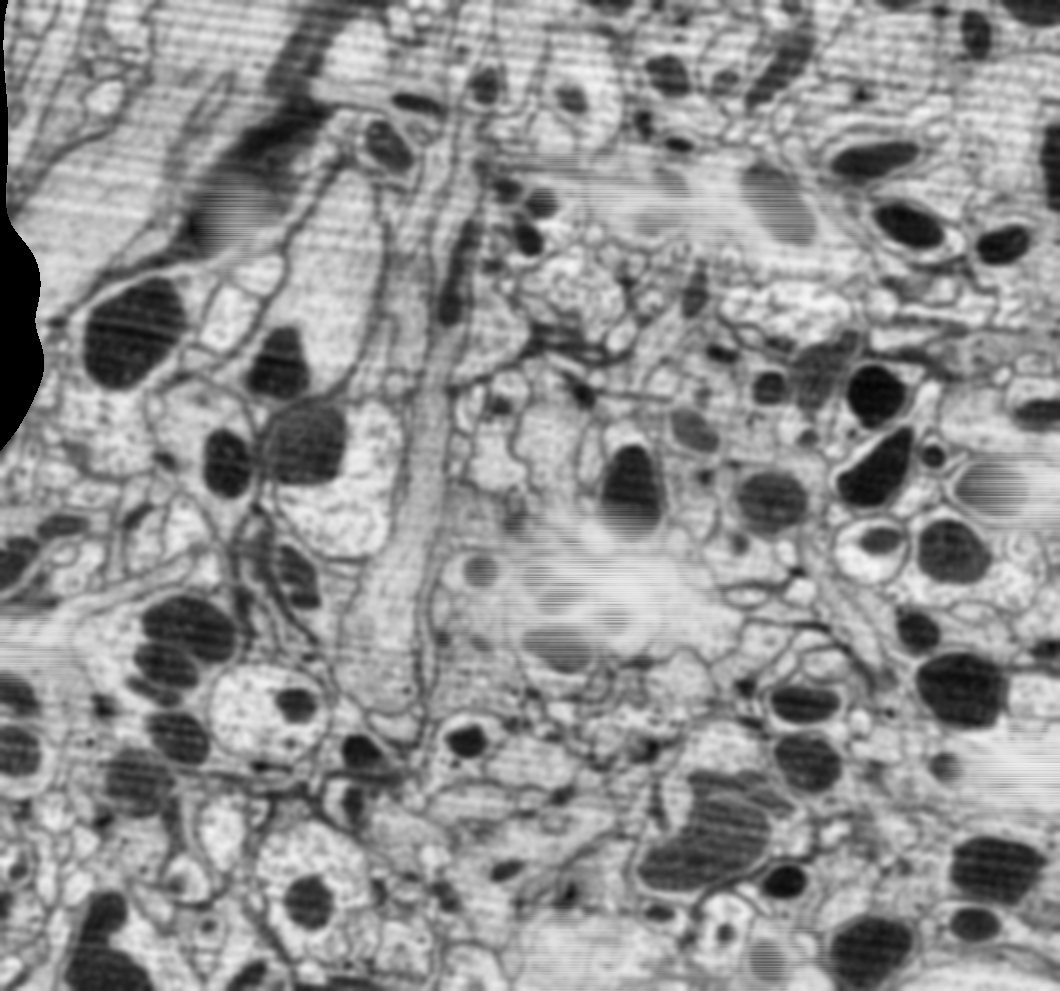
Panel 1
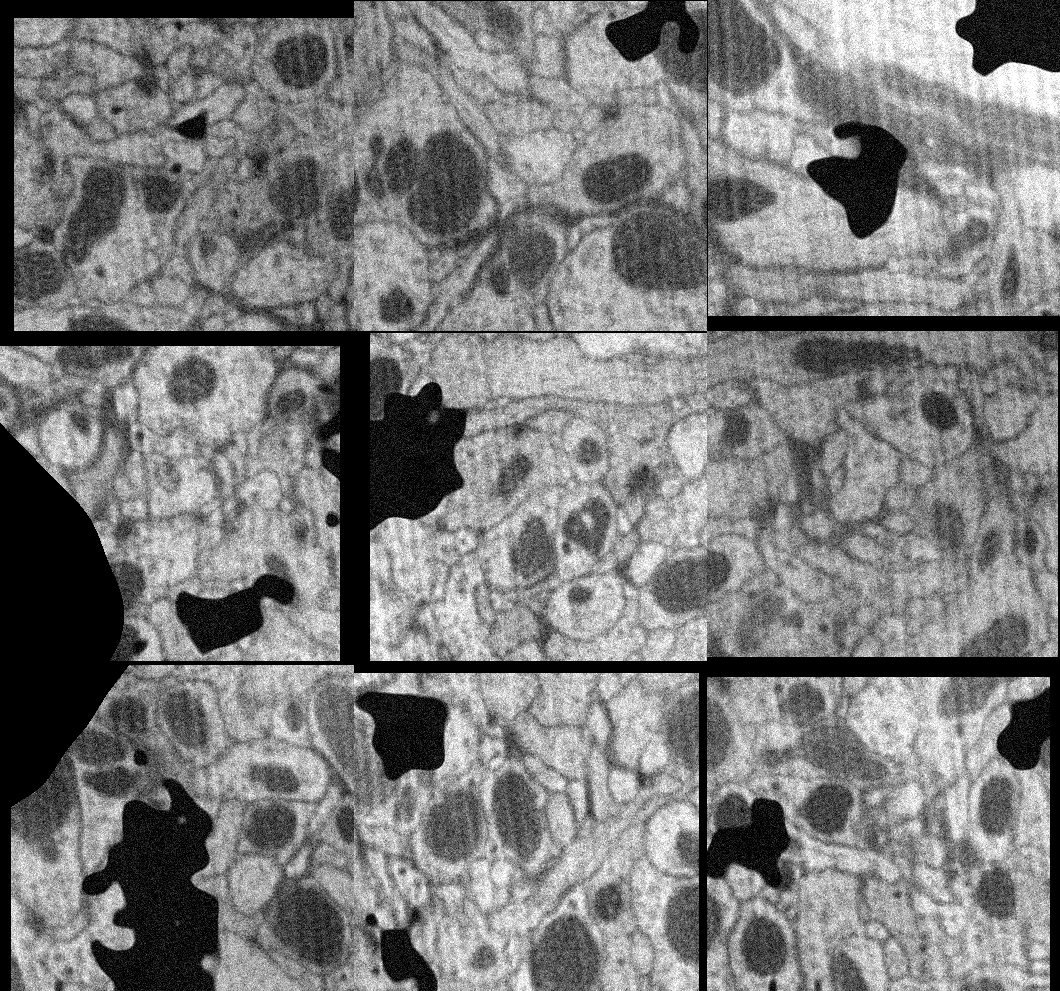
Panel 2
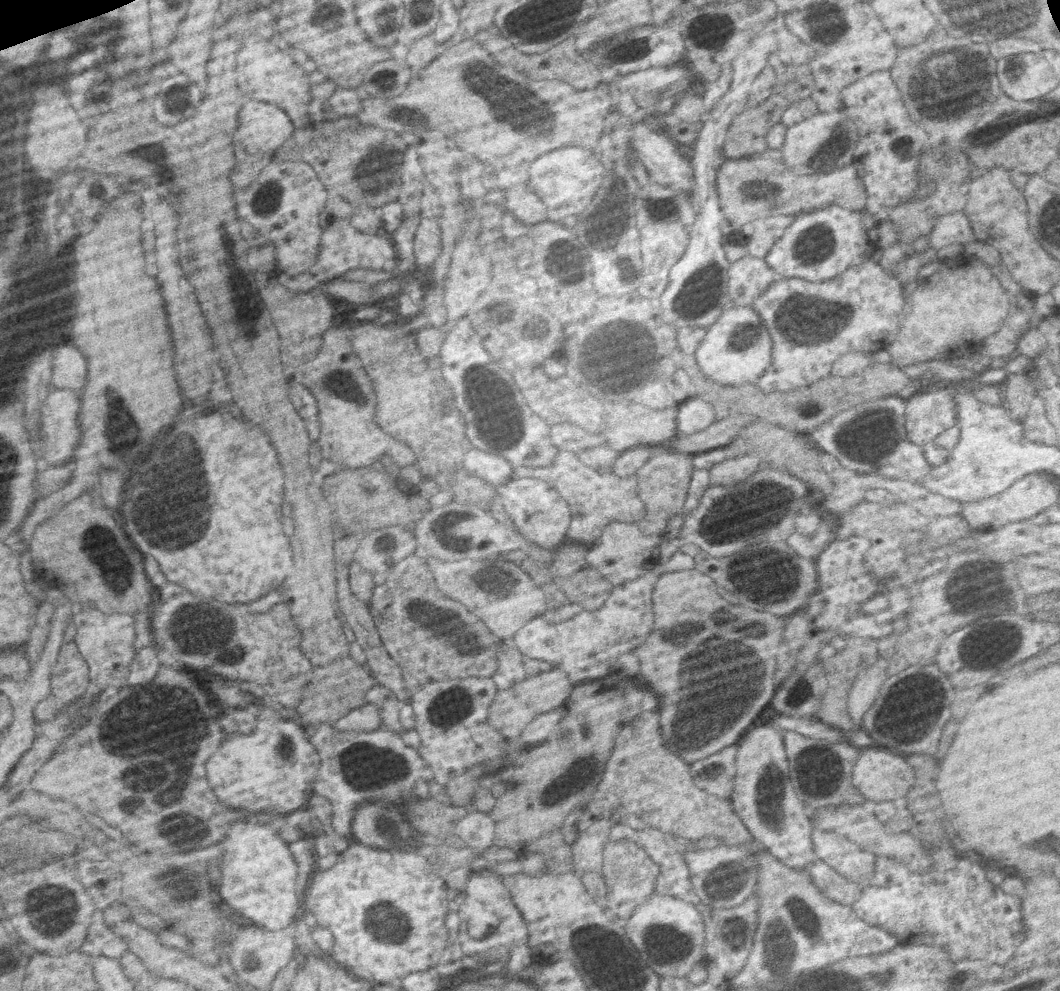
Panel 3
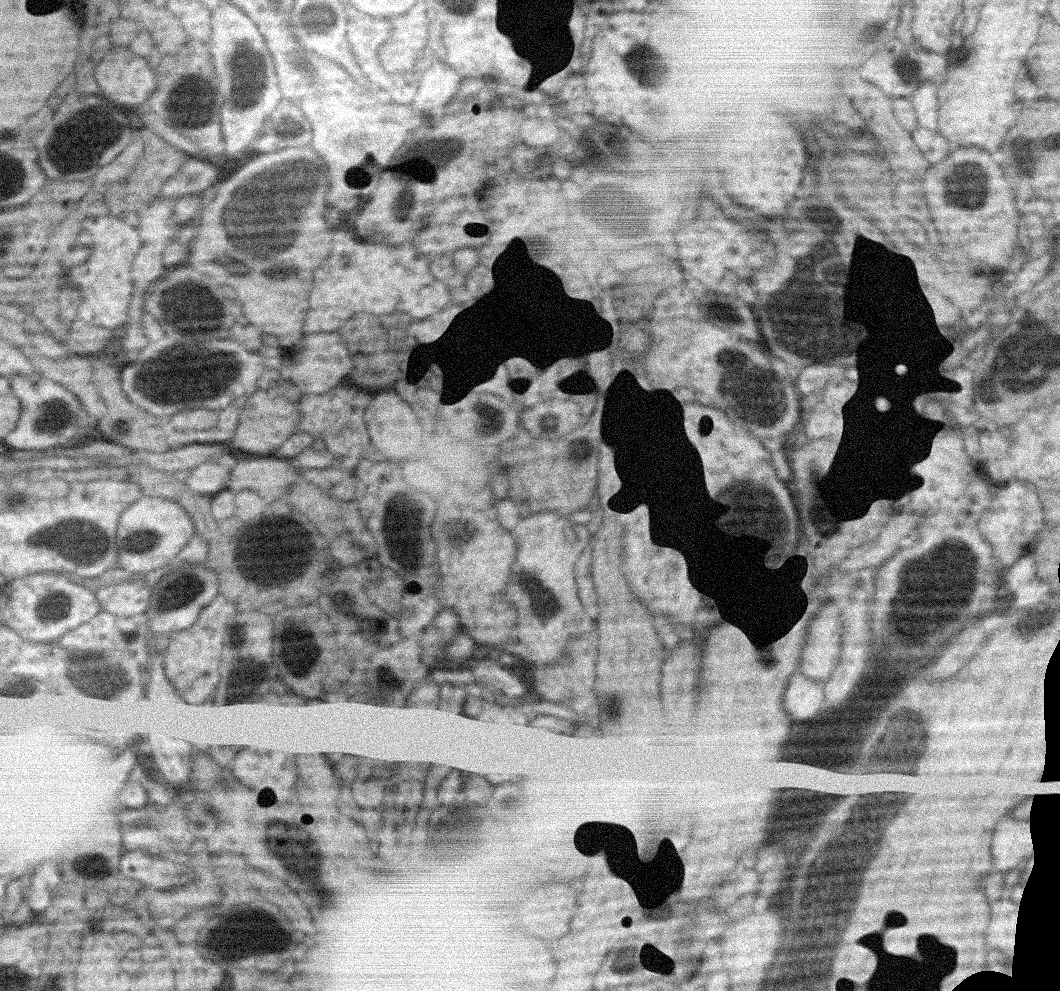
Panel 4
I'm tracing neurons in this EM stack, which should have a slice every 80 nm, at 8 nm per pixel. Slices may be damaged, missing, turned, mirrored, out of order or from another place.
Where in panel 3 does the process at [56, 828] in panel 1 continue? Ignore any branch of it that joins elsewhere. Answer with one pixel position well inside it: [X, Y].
[99, 940]

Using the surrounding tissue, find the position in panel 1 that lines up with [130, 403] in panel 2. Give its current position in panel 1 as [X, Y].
[317, 972]

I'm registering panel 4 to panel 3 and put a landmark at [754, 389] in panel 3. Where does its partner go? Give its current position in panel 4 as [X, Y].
[151, 491]

